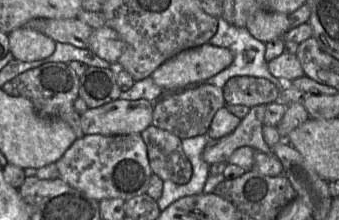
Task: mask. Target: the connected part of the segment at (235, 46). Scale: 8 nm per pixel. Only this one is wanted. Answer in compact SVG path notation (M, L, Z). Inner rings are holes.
M219 17L218 29L208 43L228 48L234 54L234 60L227 68L200 83L223 88L234 76L253 76L269 80L279 92L292 87L288 80L279 81L269 72L264 58L266 43L253 37L245 27L231 25Z

